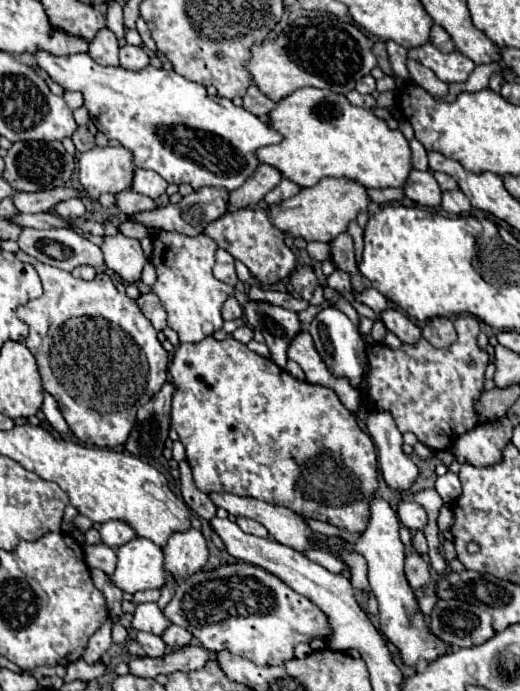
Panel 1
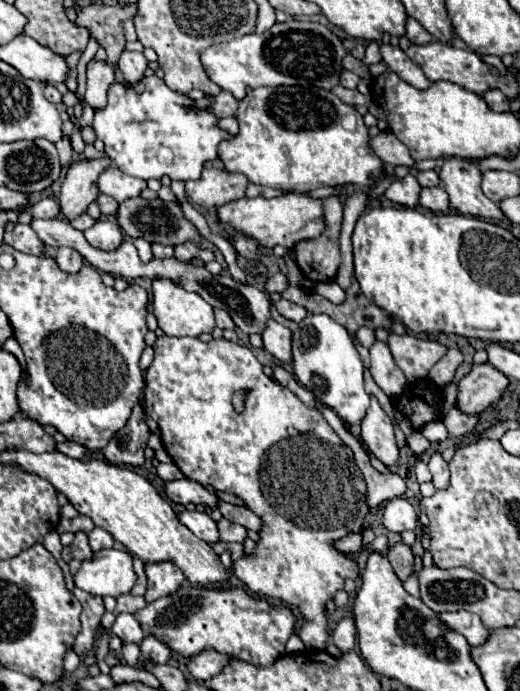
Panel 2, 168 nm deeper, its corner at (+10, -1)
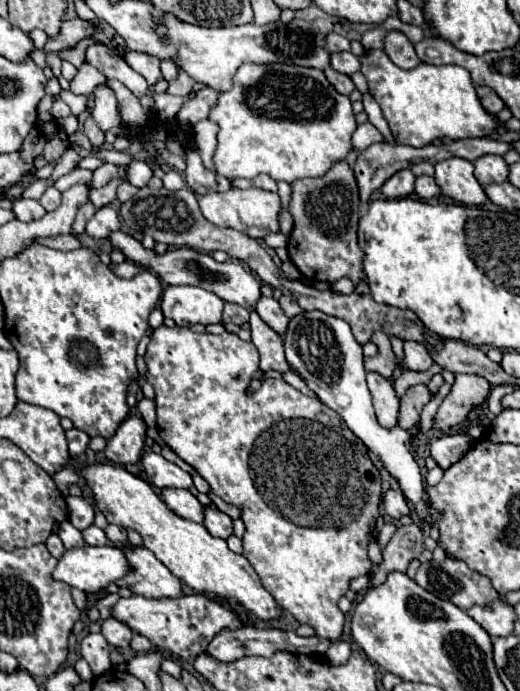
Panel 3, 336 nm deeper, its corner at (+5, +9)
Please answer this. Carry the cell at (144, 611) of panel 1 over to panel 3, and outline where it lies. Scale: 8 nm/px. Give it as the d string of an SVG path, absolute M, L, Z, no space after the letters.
M107 618L107 620L103 622L101 634L103 634L105 640L107 640L111 646L115 646L115 648L125 648L125 646L129 646L131 636L133 636L133 632L131 632L125 624L121 624L119 620L115 620L115 618Z

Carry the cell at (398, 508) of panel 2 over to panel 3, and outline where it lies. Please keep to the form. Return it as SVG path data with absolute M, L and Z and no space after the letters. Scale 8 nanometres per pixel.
M387 490L383 494L383 506L385 506L385 512L395 520L399 520L405 514L411 514L411 508L401 490Z

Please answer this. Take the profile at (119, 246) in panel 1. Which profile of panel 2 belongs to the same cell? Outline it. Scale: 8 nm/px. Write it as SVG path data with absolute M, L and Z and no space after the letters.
M98 220L92 228L84 232L88 244L94 248L100 248L104 252L112 252L112 248L118 248L124 240L120 226L114 220Z

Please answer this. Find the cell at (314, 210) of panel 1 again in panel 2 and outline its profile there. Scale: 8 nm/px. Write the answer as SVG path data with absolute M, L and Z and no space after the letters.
M286 192L272 200L266 200L262 196L240 198L236 202L220 206L218 218L226 222L230 228L256 238L258 244L264 248L274 248L276 244L284 248L294 248L298 242L314 240L316 236L320 236L320 232L324 232L322 200L312 198L308 194L298 194L298 192Z

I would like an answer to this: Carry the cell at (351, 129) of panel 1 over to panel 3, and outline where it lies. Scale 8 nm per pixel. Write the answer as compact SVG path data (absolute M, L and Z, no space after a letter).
M281 62L243 64L233 88L219 94L209 120L219 126L213 154L219 176L255 178L263 172L277 182L323 176L353 148L351 134L357 128L349 98L339 94L321 70Z

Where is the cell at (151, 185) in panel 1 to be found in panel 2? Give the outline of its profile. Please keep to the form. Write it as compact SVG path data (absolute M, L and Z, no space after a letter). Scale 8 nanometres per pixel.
M110 166L100 174L98 188L102 194L112 196L116 202L124 202L126 198L140 196L140 192L146 188L146 182L120 172L116 166Z

